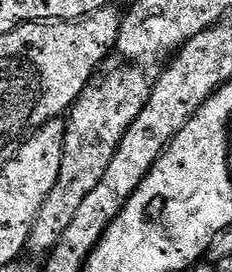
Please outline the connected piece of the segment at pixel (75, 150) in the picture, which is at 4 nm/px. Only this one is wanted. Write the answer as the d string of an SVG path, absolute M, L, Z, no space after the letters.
M128 65L120 66L124 67L110 72L101 83L99 81L93 82L82 92L80 98L70 108L70 114L64 124L62 169L58 169L58 181L54 185L54 189L50 189L50 197L46 197L46 201L42 201L42 209L38 209L38 217L32 223L27 246L30 253L32 251L46 255L58 243L67 226L73 221L74 213L78 213L82 201L86 201L86 197L90 197L90 193L94 193L94 189L98 189L98 181L102 181L106 169L110 169L110 161L114 161L114 153L118 149L126 129L130 129L130 125L134 125L138 113L142 113L142 109L146 109L146 105L150 101L152 83L148 81L140 83L139 73L131 71L131 69L136 69Z

